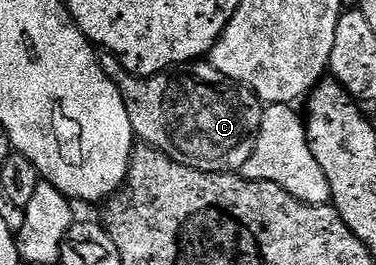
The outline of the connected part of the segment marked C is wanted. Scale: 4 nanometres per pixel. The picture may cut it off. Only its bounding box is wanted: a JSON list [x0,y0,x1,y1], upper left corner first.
[100,53,263,174]

